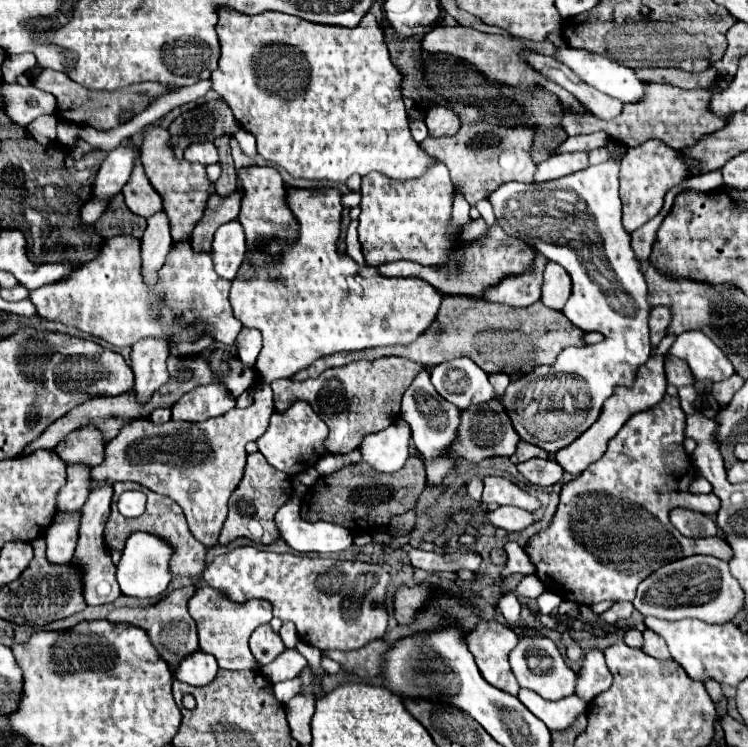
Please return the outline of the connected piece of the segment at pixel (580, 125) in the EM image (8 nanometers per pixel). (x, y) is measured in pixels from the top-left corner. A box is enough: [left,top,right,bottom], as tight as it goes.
[562,83,726,149]

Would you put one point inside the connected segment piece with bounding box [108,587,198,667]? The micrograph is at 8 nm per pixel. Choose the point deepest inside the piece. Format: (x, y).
(168, 623)

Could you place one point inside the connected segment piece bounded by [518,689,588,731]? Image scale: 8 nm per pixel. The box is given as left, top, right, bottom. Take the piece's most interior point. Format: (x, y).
(557, 715)

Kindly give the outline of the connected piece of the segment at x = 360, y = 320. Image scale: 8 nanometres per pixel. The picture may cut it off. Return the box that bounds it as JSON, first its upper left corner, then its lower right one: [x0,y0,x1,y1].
[230,187,442,385]

